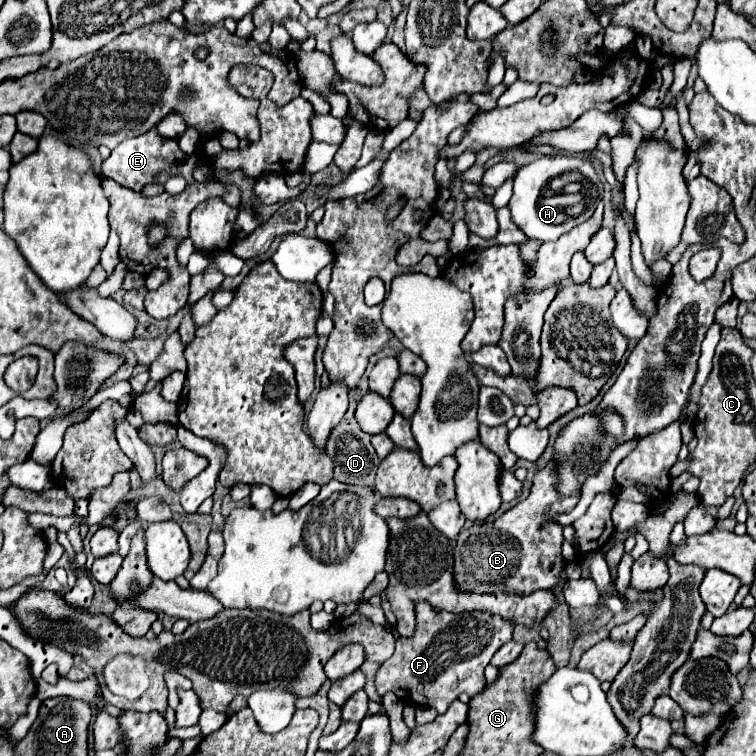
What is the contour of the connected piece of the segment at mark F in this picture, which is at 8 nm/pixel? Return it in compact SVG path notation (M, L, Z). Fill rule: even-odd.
M420 602L416 606L416 632L410 638L396 640L396 652L386 660L378 674L376 674L376 688L380 694L394 692L406 704L428 704L442 714L458 696L466 693L470 698L480 693L484 688L484 668L488 666L490 658L496 654L500 646L512 640L512 624L500 620L500 616L492 616L488 612L464 612L464 614L450 614L444 610L434 610L430 604Z

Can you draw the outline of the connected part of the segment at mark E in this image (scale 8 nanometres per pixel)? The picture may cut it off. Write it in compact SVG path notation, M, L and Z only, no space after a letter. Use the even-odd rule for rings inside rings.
M156 128L152 132L146 132L144 136L136 136L132 140L124 140L118 144L110 158L102 162L102 172L104 176L112 178L114 182L132 188L132 190L142 190L146 182L156 182L156 176L162 172L168 172L172 168L178 168L182 162L178 162L178 140L174 138L164 138L158 134Z

